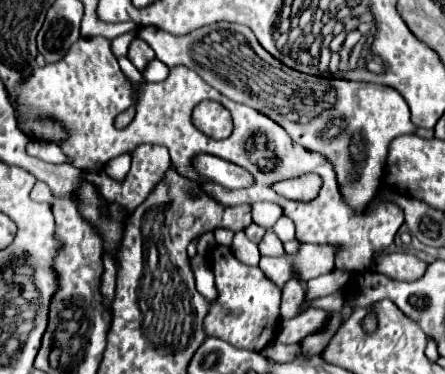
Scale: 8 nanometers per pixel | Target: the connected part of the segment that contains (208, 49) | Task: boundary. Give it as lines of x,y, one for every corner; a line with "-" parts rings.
216,23
174,37
154,27
142,27
140,37
154,49
156,57
168,67
186,65
208,85
236,103
244,103
288,131
288,135
310,151
326,155
338,175
344,199
362,211
382,179
388,145
398,135
418,133
410,121
404,97
386,85
314,77
286,67
260,47
250,27

